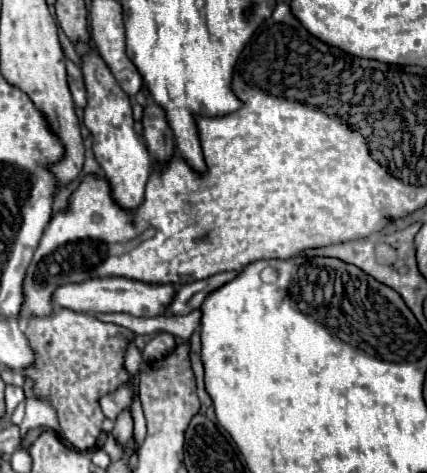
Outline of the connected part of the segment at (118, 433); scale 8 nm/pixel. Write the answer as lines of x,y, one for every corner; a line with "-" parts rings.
130,411
120,413
120,417
116,419
116,425
112,429
112,435
114,435
116,443
122,449
126,449
126,443
132,439
132,415
130,415

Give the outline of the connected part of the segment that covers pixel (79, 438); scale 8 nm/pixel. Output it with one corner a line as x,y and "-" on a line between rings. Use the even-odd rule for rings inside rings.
54,307
54,311
48,317
30,317
26,325
26,335
30,339
30,345
34,347
36,365
32,369
26,369
24,375
36,381
34,385
36,395
48,399
56,407
64,439
78,451
92,449
96,437
102,431
102,421
104,421
104,413
98,401
102,395
116,391
122,383
128,381
128,375
124,375
124,351
128,343
134,341
134,333
112,323
102,323
86,313

